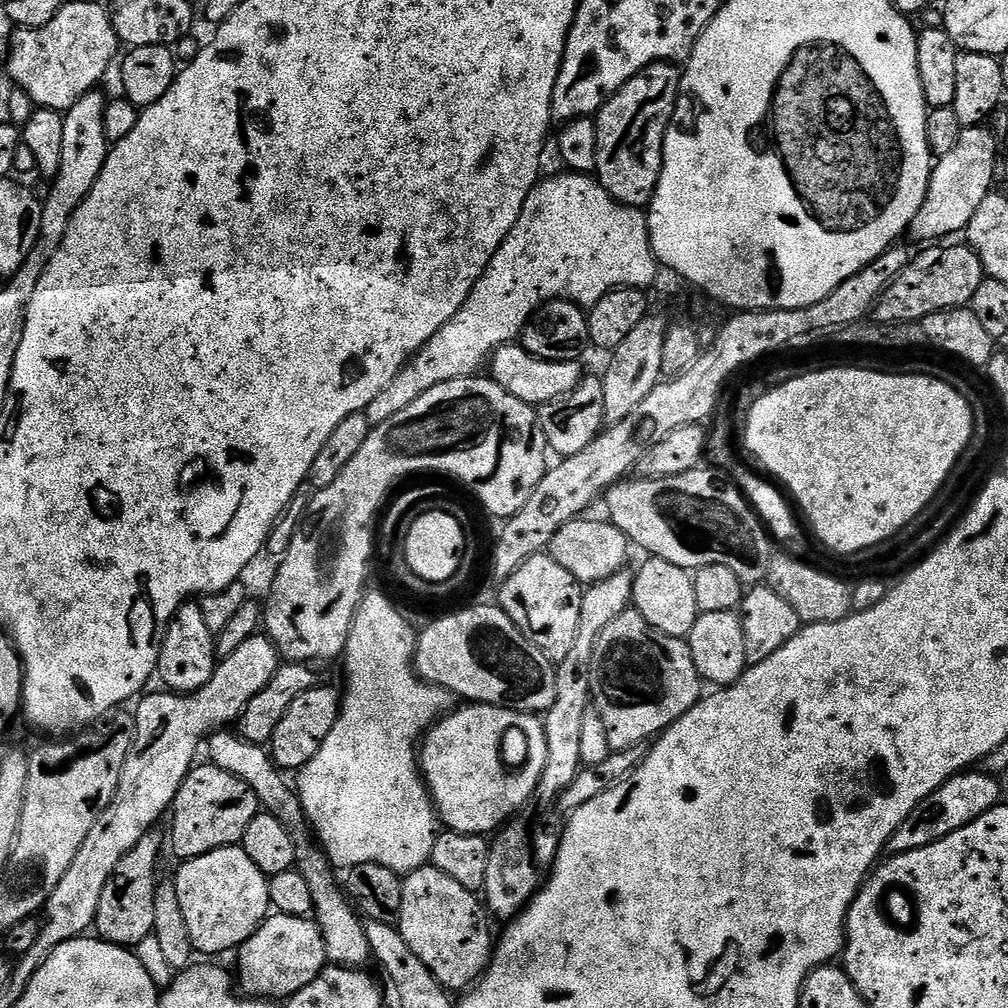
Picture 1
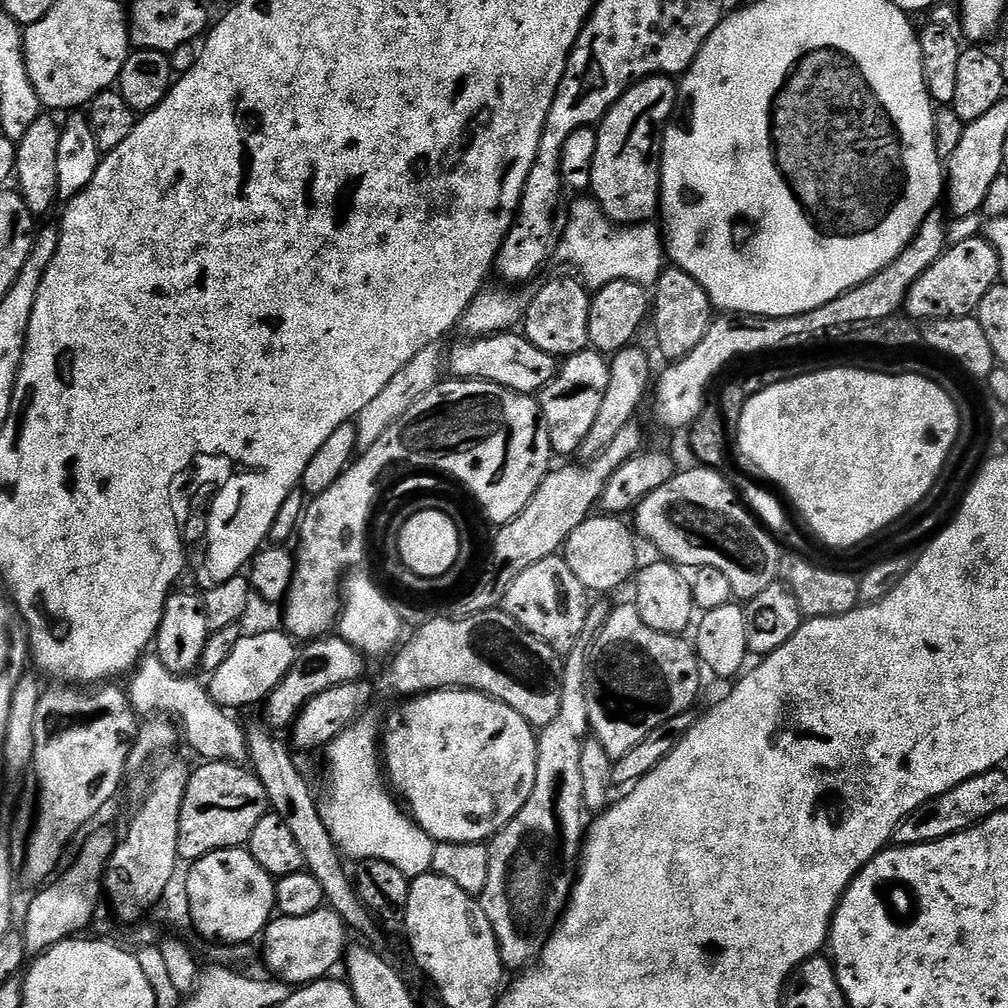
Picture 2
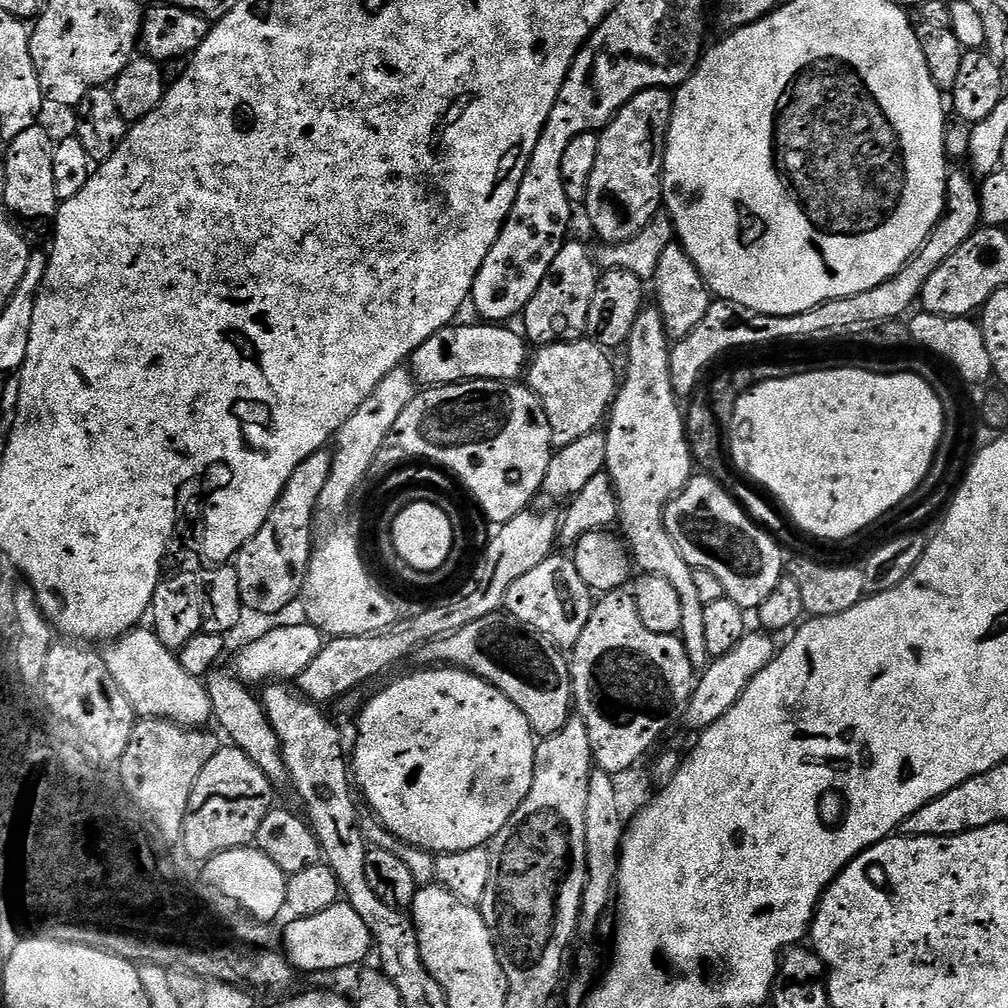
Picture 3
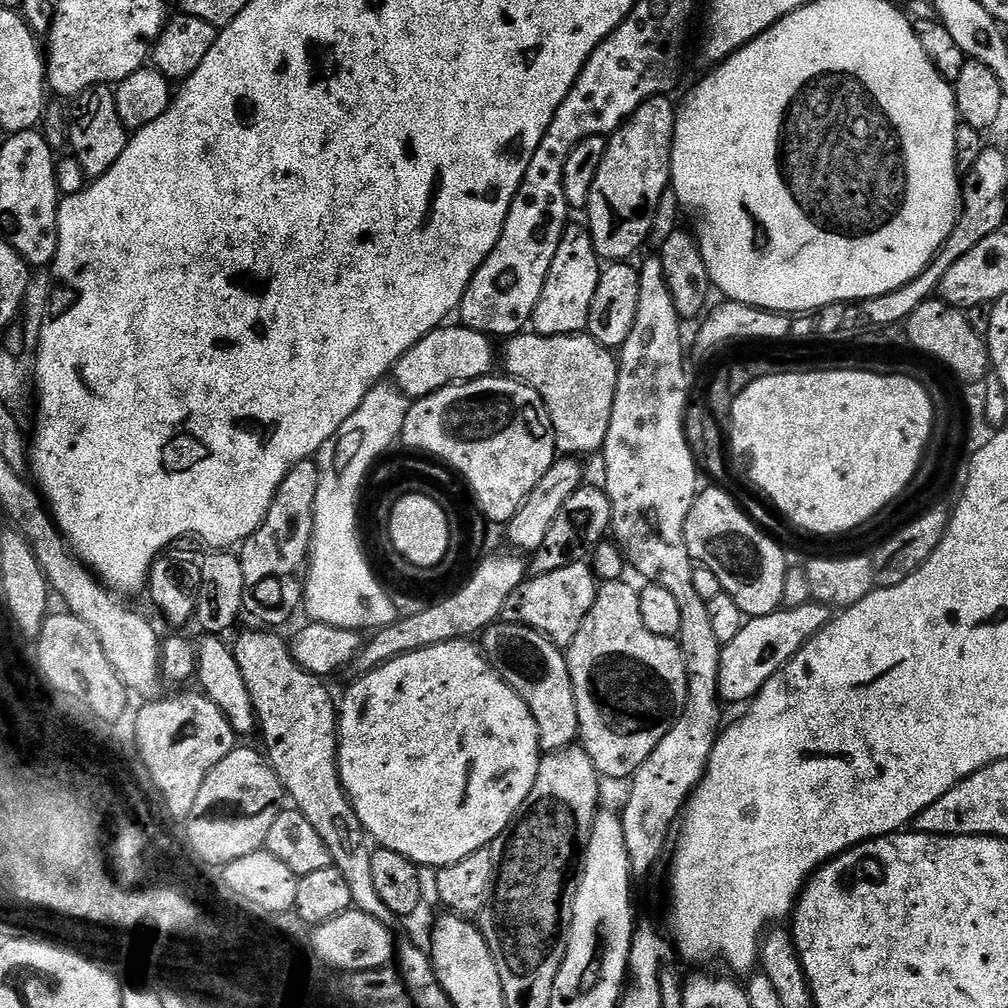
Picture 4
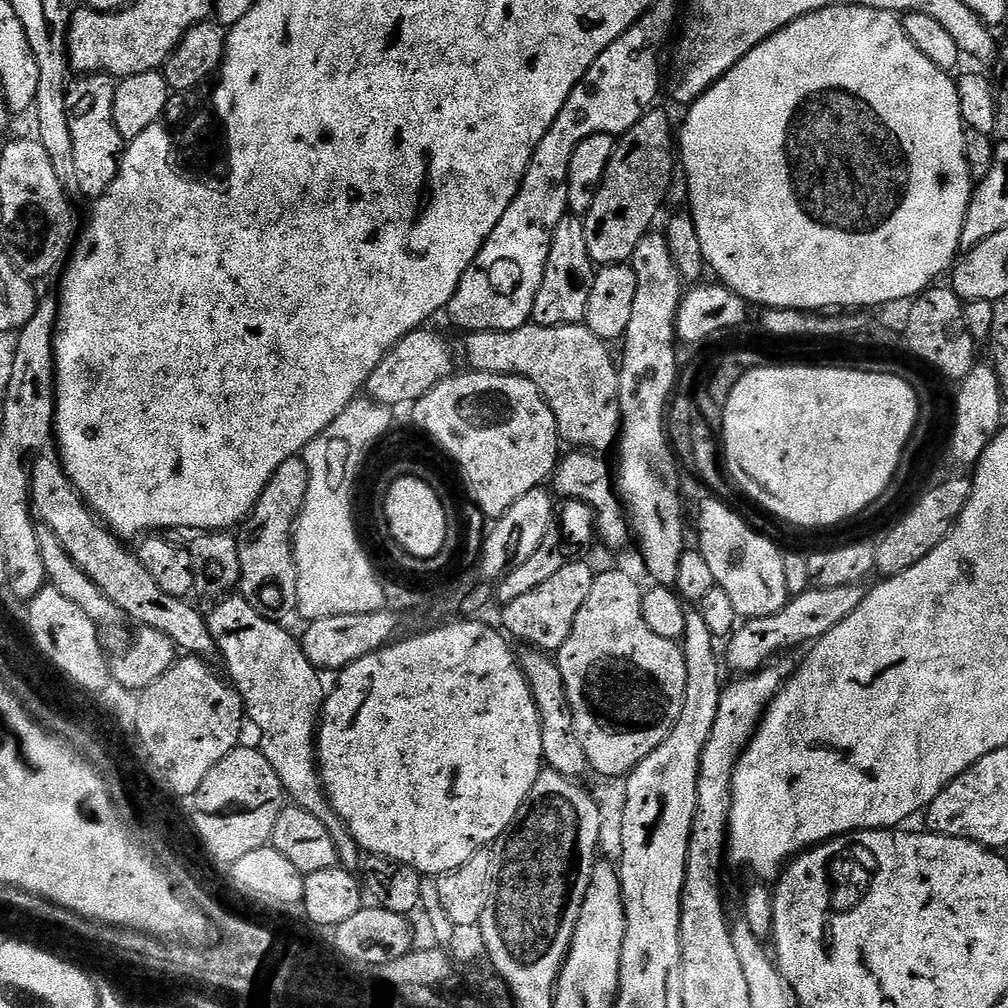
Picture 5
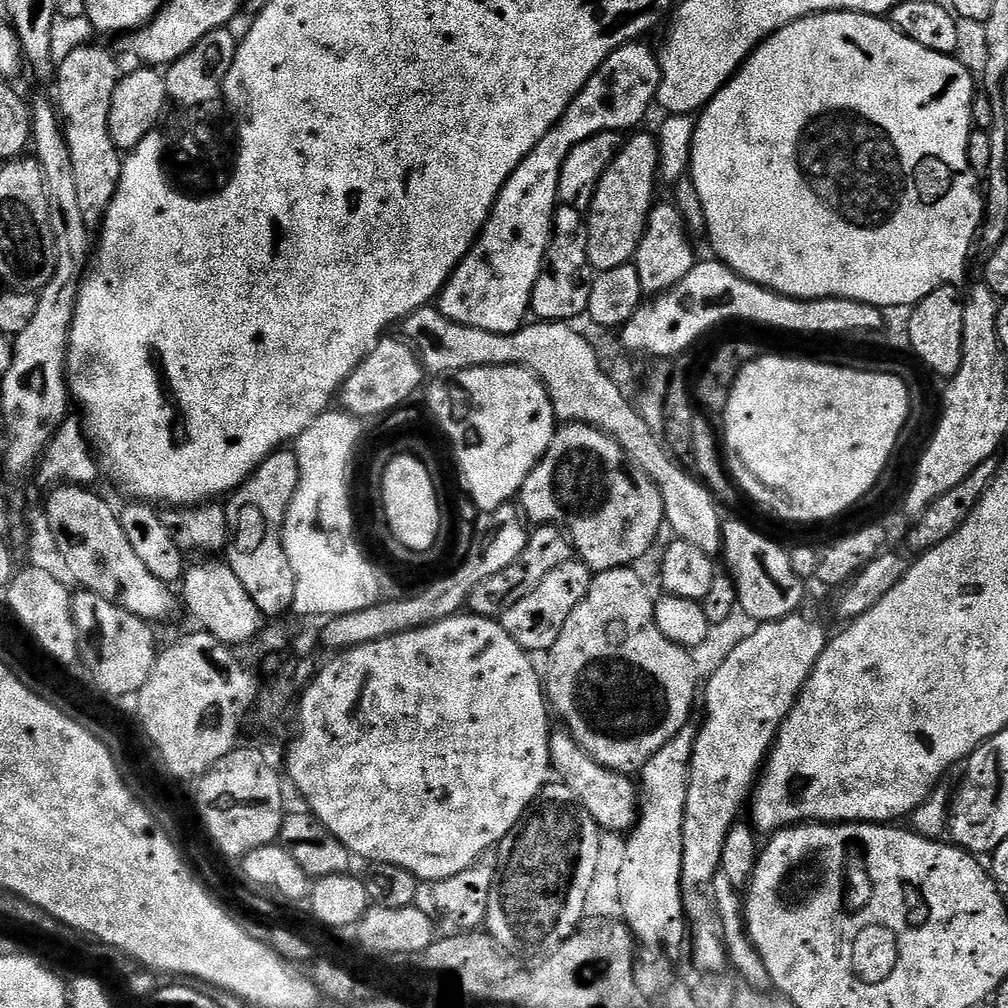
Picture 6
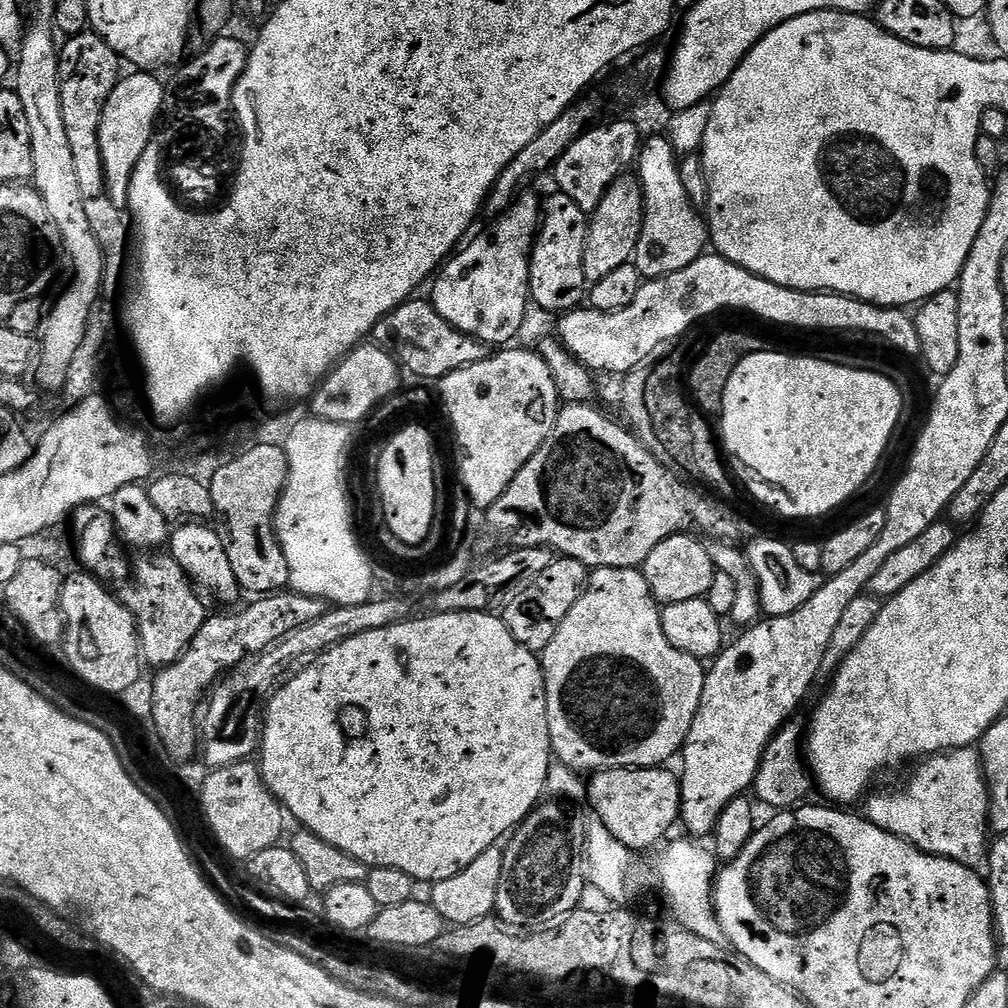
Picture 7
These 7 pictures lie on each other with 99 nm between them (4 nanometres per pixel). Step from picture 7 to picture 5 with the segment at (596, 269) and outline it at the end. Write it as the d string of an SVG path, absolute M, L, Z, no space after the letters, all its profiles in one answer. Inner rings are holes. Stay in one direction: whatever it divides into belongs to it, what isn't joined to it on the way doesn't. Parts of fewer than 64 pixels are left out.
M657 110L648 111L645 116L630 130L619 137L616 142L616 149L606 166L606 174L600 183L600 189L596 191L594 206L590 206L588 215L583 217L584 229L586 230L586 250L590 250L590 258L593 265L603 266L605 264L626 264L629 263L638 250L638 242L653 231L656 215L660 207L665 207L668 194L668 184L674 175L672 160L674 164L674 124L664 112Z

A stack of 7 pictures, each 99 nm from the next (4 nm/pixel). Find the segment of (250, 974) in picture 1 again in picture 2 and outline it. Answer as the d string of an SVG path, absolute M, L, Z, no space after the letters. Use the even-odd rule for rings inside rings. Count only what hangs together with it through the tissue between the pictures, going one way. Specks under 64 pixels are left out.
M325 906L314 914L302 914L302 918L277 915L262 933L264 940L264 964L273 977L285 984L303 986L314 980L323 980L332 967L339 965L349 947L350 929L337 912Z

